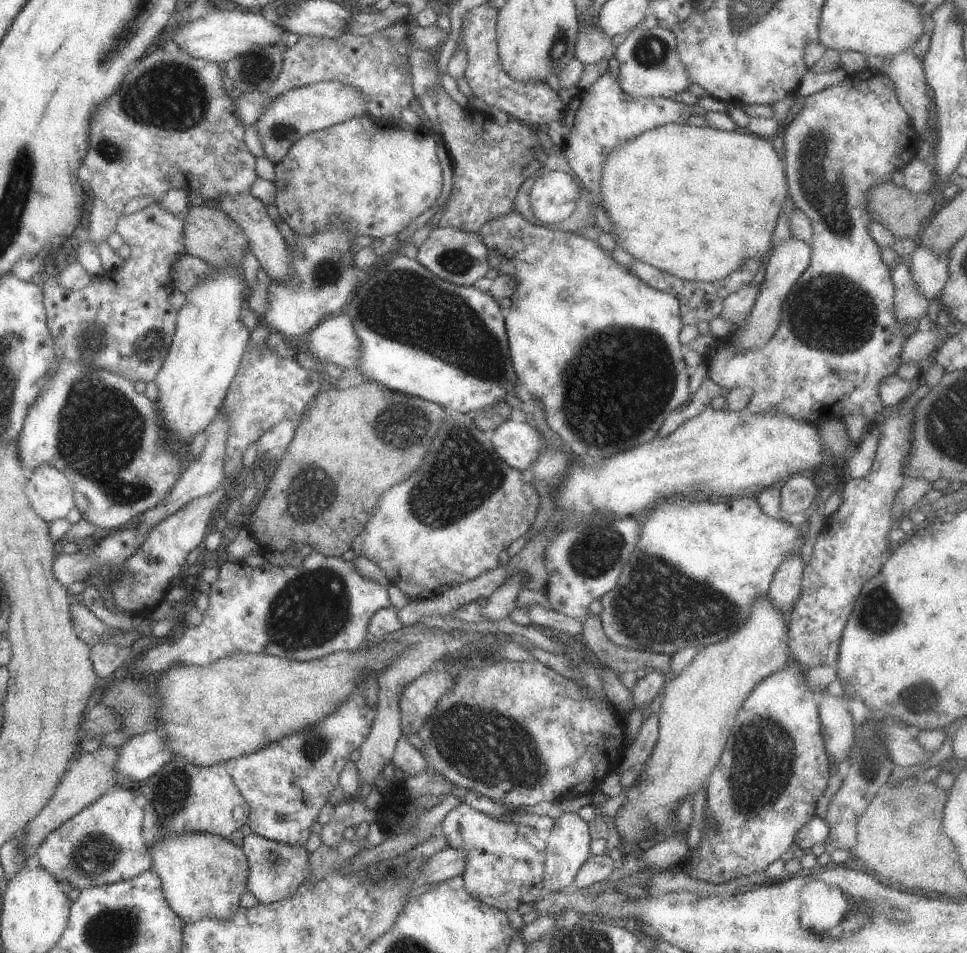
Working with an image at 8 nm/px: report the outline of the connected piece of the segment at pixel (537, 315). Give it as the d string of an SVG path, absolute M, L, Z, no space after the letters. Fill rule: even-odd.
M513 208L505 216L487 220L477 232L481 236L483 246L487 248L489 268L495 269L497 274L511 276L511 280L515 280L515 292L509 297L511 304L503 313L509 360L515 372L515 378L518 379L515 380L512 394L523 403L530 400L535 406L539 406L544 413L547 428L555 432L561 438L562 444L567 444L567 448L575 456L591 456L592 460L602 460L615 452L645 444L656 437L657 430L664 423L663 419L667 414L682 407L690 398L690 393L687 391L689 376L685 371L686 364L683 363L682 356L684 348L677 339L679 330L684 324L680 319L676 297L639 282L631 272L627 272L624 266L615 262L609 252L603 250L596 240L585 239L578 234L565 233L557 229L553 230L542 224L531 224L523 216L519 216L519 212L515 212Z

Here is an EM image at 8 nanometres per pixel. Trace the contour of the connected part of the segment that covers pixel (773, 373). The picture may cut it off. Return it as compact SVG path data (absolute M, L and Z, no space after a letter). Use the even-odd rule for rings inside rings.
M864 69L861 72L846 75L841 82L806 96L801 109L795 114L795 117L780 125L779 136L783 141L783 158L781 160L784 164L786 190L790 195L793 206L803 212L811 224L810 259L807 268L799 275L797 282L791 286L789 294L783 301L781 314L779 314L779 328L775 330L771 340L767 340L765 346L755 348L755 350L751 350L751 348L749 350L735 350L735 344L733 342L729 344L728 338L717 340L704 355L707 365L706 377L720 388L724 387L727 390L739 387L749 388L751 396L745 407L751 414L775 410L775 412L783 412L783 414L787 414L787 416L791 416L795 420L802 420L816 425L831 419L843 419L850 414L861 414L871 424L885 412L878 398L879 384L881 384L883 378L891 376L899 367L899 354L901 354L901 346L903 346L906 338L901 336L901 330L897 326L895 312L893 312L894 286L891 284L889 276L891 267L886 266L881 261L879 247L870 236L869 220L871 220L871 216L865 210L863 194L865 194L865 190L869 190L877 182L889 182L891 172L897 172L907 162L915 159L921 139L911 124L910 116L899 106L899 102L895 98L895 88L891 86L891 80L885 74L873 69Z

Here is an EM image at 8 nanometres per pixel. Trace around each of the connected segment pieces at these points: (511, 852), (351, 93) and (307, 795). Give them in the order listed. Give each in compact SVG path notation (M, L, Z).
M460 803L445 814L437 826L436 832L445 838L447 847L463 852L465 866L463 866L460 875L463 881L463 890L471 898L501 912L507 912L507 910L515 910L523 903L535 903L545 894L540 885L544 869L545 837L540 831L527 825L491 818L465 803Z
M317 81L301 88L285 90L275 94L273 98L264 97L256 110L259 110L259 116L252 122L253 128L257 132L264 157L273 164L285 156L287 149L297 138L350 118L359 118L363 116L363 112L367 112L367 108L363 106L363 96L359 96L355 88L331 81Z
M358 690L349 692L319 724L224 762L237 792L249 807L246 824L251 833L276 843L302 846L319 810L330 802L329 792L336 787L339 771L373 724L376 706L365 699Z

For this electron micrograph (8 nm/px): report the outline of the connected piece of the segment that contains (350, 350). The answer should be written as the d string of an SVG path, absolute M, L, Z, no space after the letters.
M333 314L324 317L317 325L312 327L307 338L307 352L319 362L333 362L343 370L343 368L349 368L352 371L359 360L359 354L361 354L361 344L359 336L355 334L355 328L351 322L349 316L345 314Z

